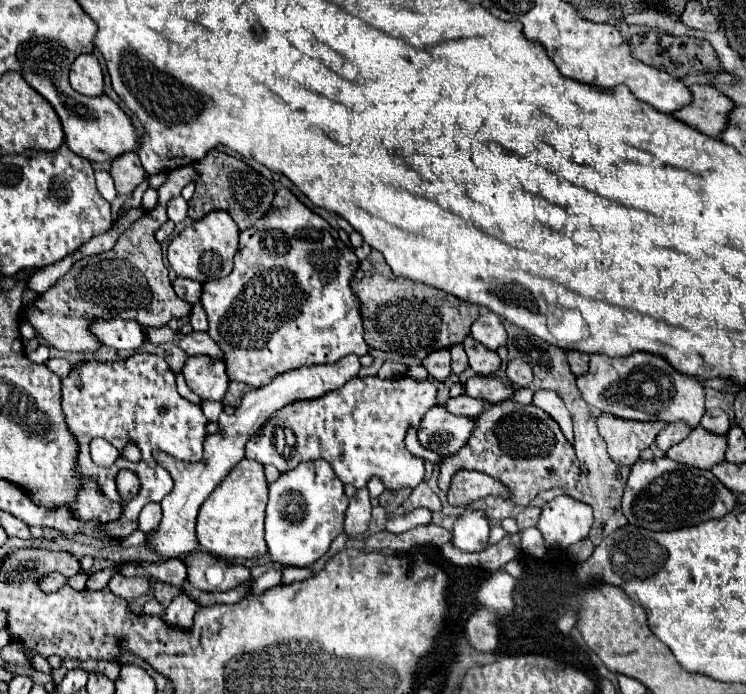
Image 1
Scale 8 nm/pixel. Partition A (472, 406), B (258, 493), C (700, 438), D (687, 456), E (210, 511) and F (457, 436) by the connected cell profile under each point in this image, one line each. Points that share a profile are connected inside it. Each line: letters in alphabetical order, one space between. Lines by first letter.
A
B E
C D
F

